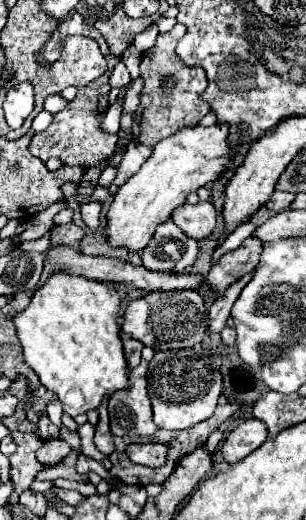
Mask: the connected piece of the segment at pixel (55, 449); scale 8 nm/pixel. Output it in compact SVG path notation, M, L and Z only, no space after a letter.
M49 440L49 442L43 442L43 446L37 450L37 460L41 464L57 464L69 452L71 452L71 446L67 442L63 442L63 440Z

